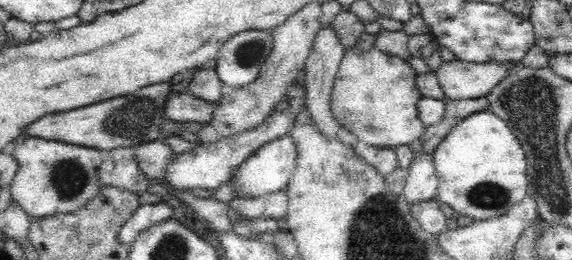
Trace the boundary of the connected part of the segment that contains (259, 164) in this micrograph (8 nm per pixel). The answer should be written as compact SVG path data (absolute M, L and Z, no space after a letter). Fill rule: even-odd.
M289 133L259 148L231 174L228 182L235 185L235 191L237 191L235 196L237 198L253 198L275 191L285 191L291 175L295 172L297 152L294 140Z

